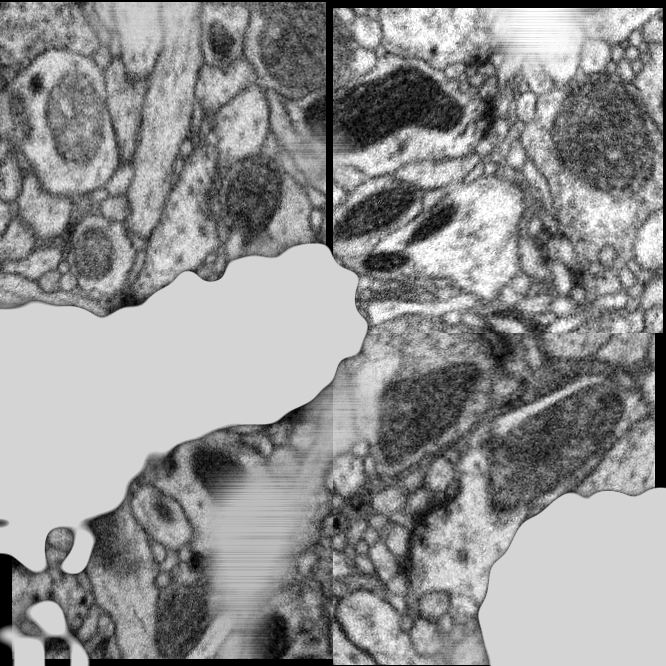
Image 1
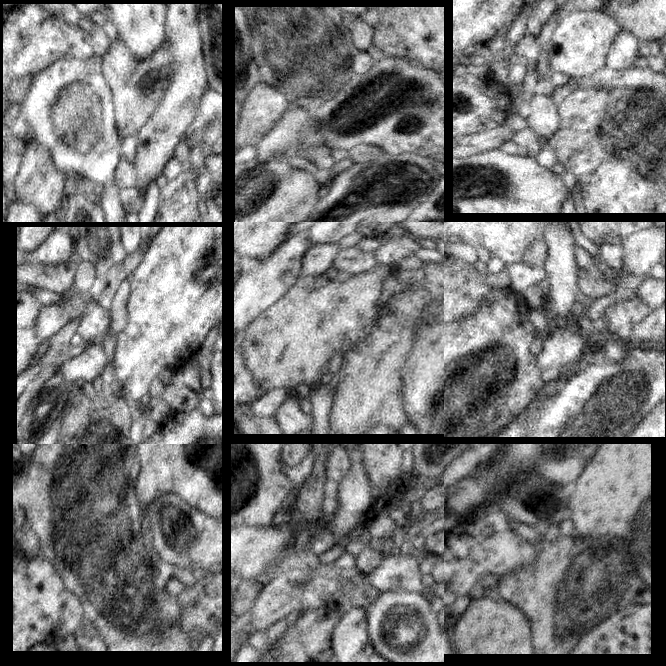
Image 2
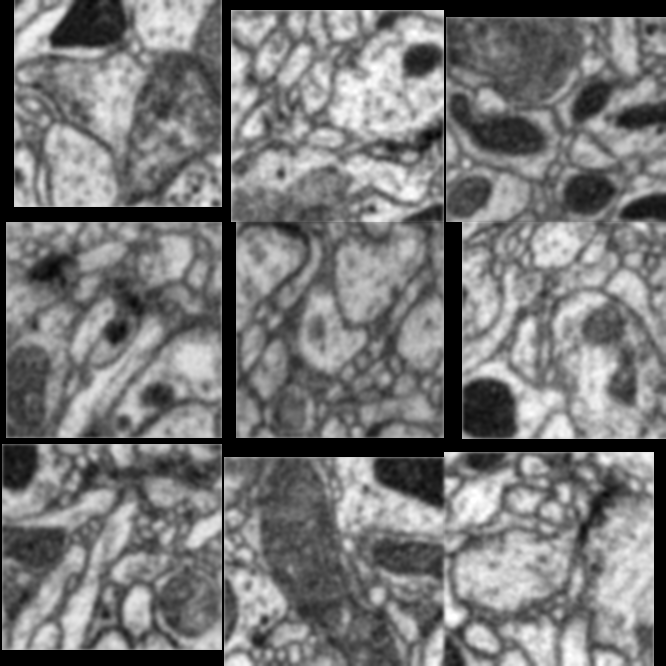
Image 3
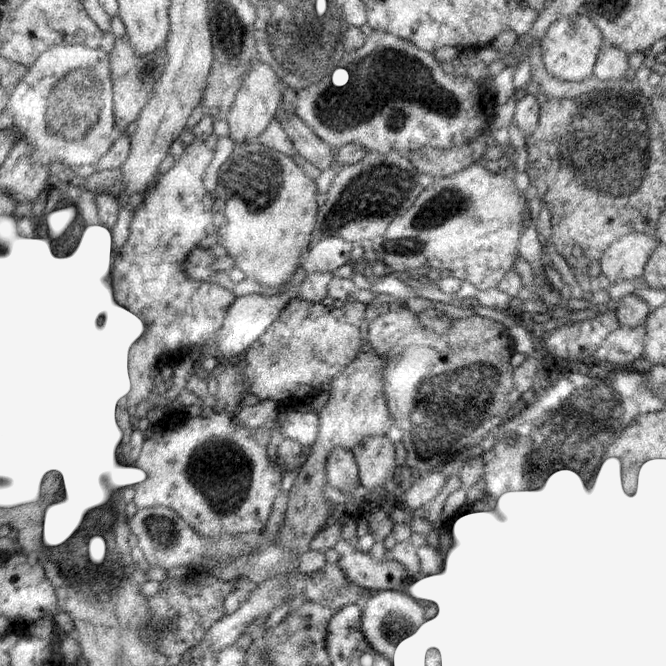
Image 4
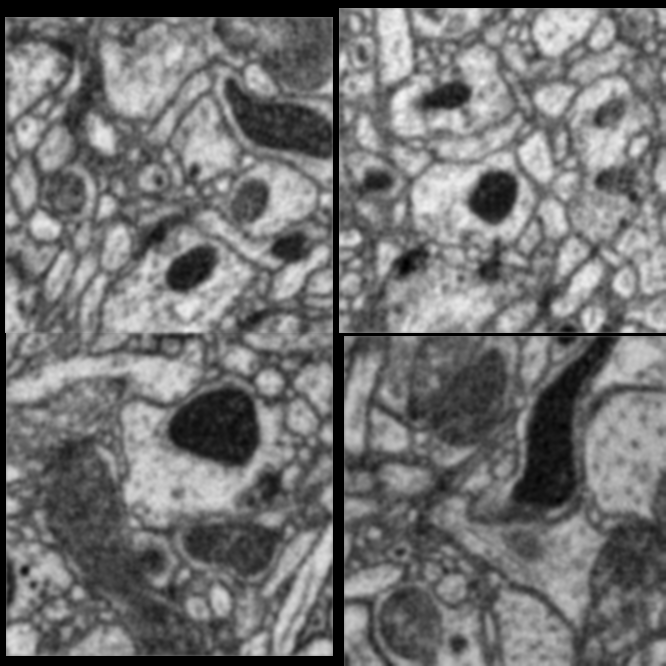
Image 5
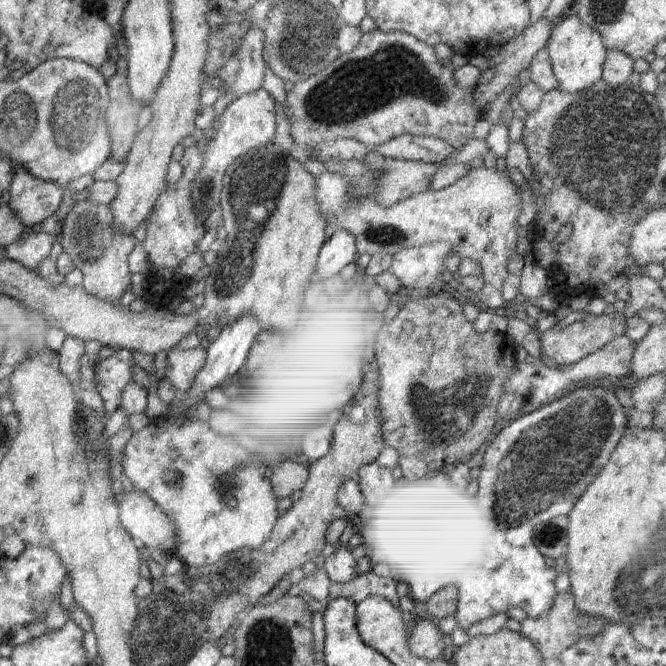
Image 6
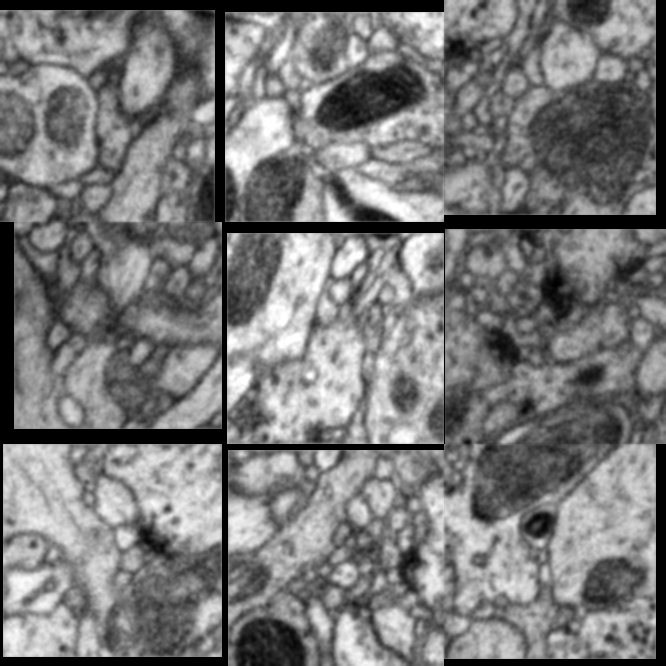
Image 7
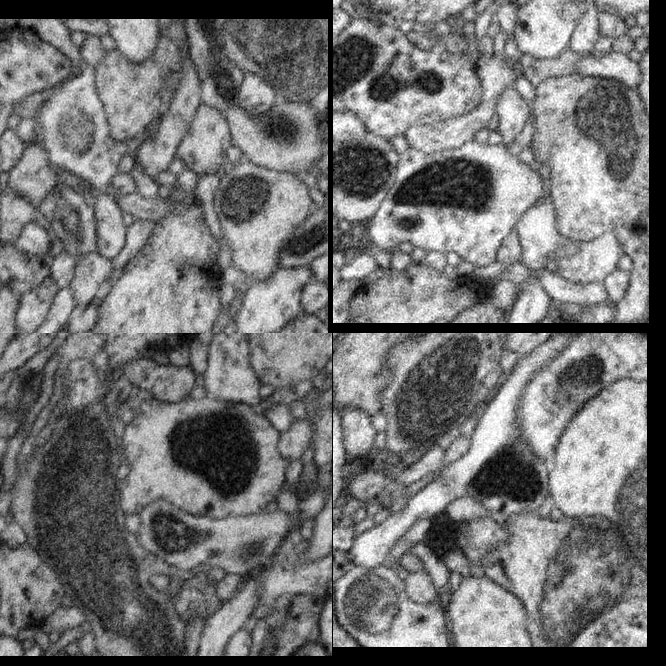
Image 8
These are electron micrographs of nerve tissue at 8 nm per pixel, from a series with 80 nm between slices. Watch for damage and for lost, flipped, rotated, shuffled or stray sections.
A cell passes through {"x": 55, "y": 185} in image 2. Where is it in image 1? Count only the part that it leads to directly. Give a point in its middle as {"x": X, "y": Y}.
{"x": 49, "y": 216}

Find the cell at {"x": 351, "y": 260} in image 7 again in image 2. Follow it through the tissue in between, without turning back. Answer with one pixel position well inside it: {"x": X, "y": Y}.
{"x": 335, "y": 228}

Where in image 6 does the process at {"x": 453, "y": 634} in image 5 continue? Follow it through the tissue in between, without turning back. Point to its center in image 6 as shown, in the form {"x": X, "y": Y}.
{"x": 381, "y": 625}

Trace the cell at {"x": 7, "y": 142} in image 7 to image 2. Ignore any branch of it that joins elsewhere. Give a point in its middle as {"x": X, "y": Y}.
{"x": 72, "y": 109}

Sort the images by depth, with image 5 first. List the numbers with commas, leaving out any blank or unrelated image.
5, 3, 8, 2, 4, 1, 6, 7

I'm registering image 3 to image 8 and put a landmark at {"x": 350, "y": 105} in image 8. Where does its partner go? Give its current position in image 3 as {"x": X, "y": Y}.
{"x": 590, "y": 137}

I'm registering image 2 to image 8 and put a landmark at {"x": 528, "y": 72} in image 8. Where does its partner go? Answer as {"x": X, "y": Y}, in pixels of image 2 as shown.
{"x": 559, "y": 85}

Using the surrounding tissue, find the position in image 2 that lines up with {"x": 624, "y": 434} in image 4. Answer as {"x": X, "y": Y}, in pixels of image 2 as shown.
{"x": 644, "y": 428}

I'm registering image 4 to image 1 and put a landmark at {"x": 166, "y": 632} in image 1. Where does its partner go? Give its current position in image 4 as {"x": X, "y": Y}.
{"x": 143, "y": 638}

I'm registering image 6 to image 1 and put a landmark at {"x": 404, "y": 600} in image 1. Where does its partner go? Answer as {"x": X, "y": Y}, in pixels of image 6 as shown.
{"x": 410, "y": 596}

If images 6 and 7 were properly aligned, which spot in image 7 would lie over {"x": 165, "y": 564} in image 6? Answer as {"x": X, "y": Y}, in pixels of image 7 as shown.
{"x": 152, "y": 555}

